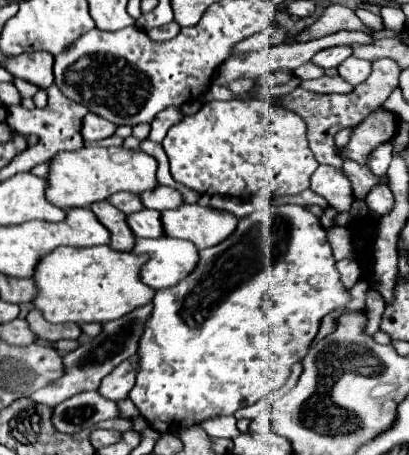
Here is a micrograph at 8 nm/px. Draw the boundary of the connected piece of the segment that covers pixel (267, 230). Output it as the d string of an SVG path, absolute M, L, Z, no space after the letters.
M279 205L279 225L277 225L277 217L271 215L269 211L255 211L243 219L239 219L239 225L235 229L235 233L231 237L227 237L223 243L211 247L211 249L203 249L201 251L201 259L199 259L199 267L195 267L195 271L183 279L183 283L175 285L175 287L167 287L167 289L159 289L155 295L155 303L153 303L153 311L145 323L143 335L139 339L139 349L137 349L137 379L135 379L135 387L129 391L129 399L135 403L135 407L139 409L139 415L147 419L147 423L151 425L151 429L155 429L157 433L177 433L183 431L187 427L199 425L205 419L211 417L219 417L219 415L233 415L237 409L247 407L257 403L259 399L263 399L269 391L279 389L293 363L301 361L307 351L311 341L315 339L321 319L341 307L345 307L351 301L349 289L341 283L341 275L335 267L335 257L331 251L331 245L325 237L325 229L319 221L319 217L315 217L307 207L301 205Z

